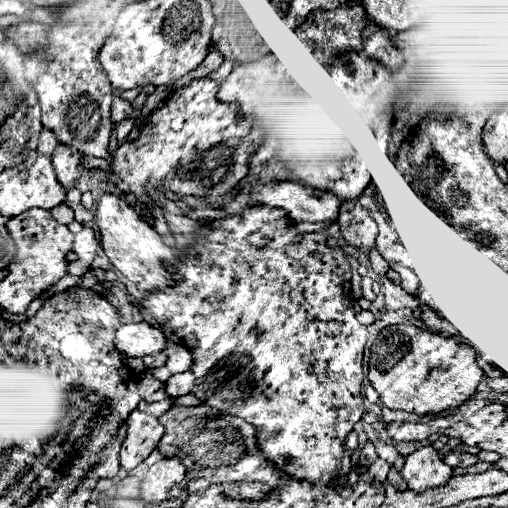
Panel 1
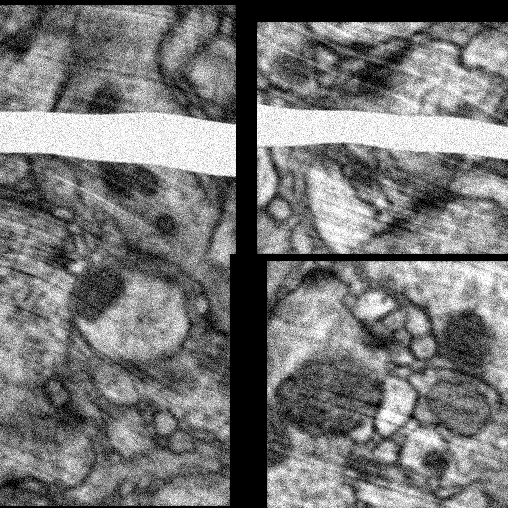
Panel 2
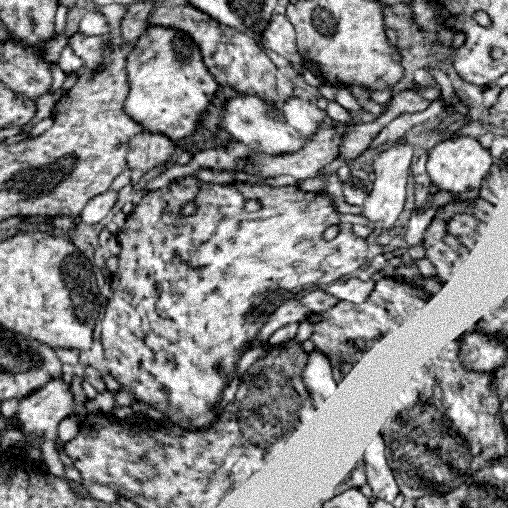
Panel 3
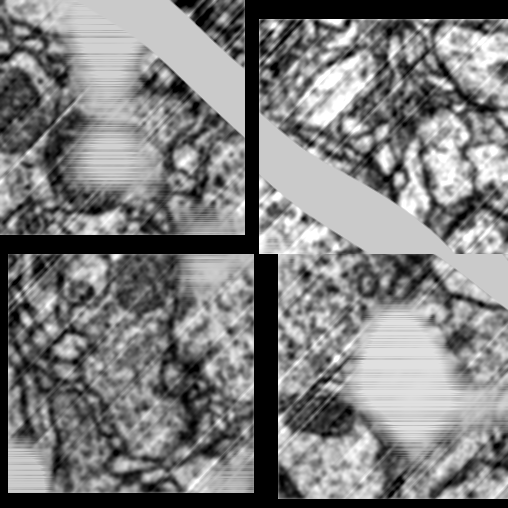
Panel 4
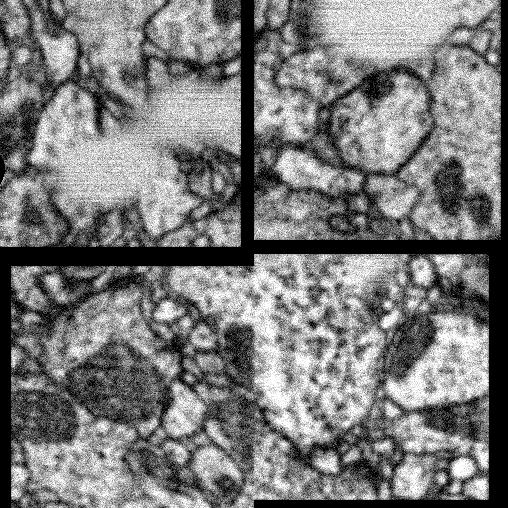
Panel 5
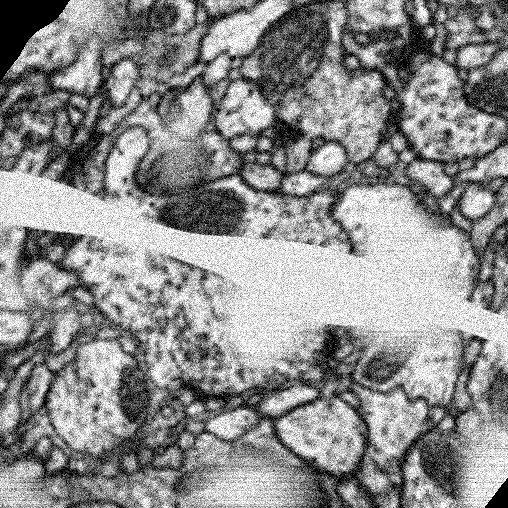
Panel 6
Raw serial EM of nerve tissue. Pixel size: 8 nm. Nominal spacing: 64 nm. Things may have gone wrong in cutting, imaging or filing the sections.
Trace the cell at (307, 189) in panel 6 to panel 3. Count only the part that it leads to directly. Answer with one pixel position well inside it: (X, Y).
(286, 313)

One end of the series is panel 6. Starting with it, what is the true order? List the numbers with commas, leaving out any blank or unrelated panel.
6, 1, 2, 5, 4, 3

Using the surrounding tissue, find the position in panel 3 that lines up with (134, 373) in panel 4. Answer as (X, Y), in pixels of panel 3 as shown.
(184, 479)

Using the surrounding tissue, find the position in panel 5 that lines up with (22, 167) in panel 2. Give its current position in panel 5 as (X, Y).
(354, 186)

